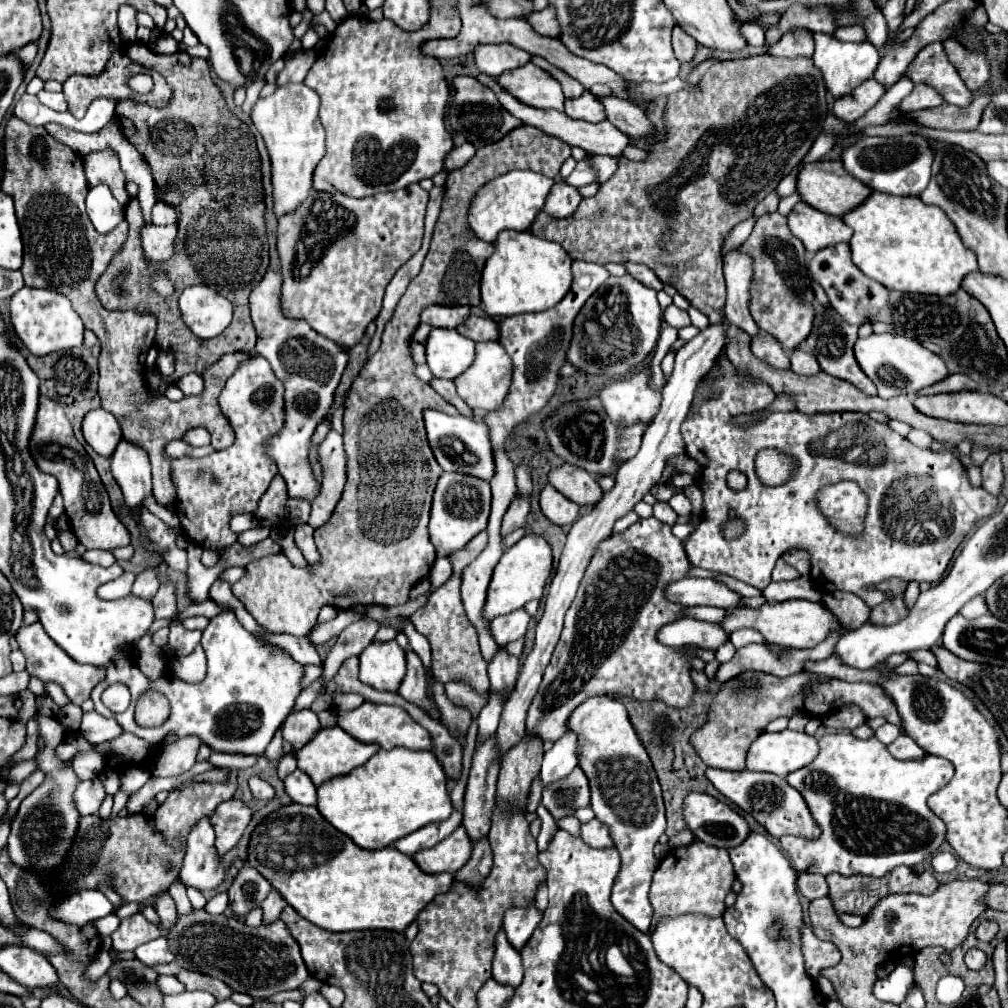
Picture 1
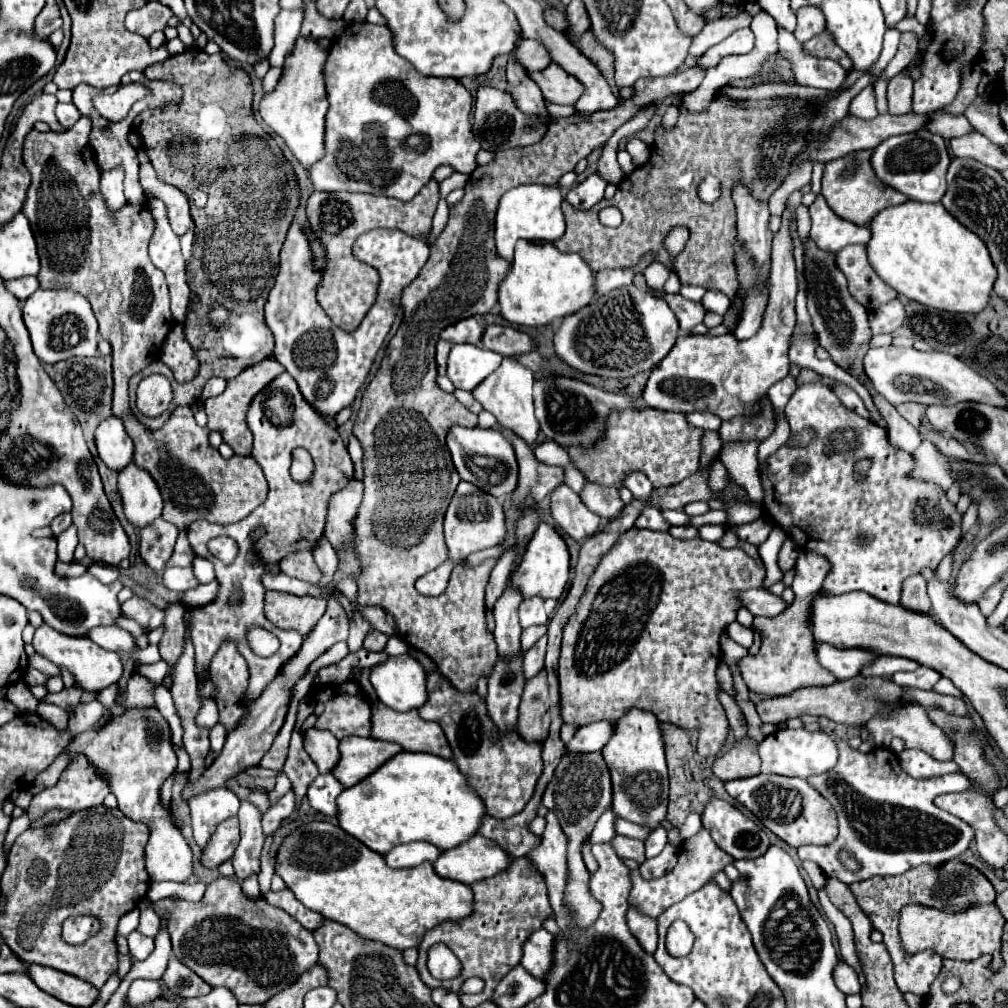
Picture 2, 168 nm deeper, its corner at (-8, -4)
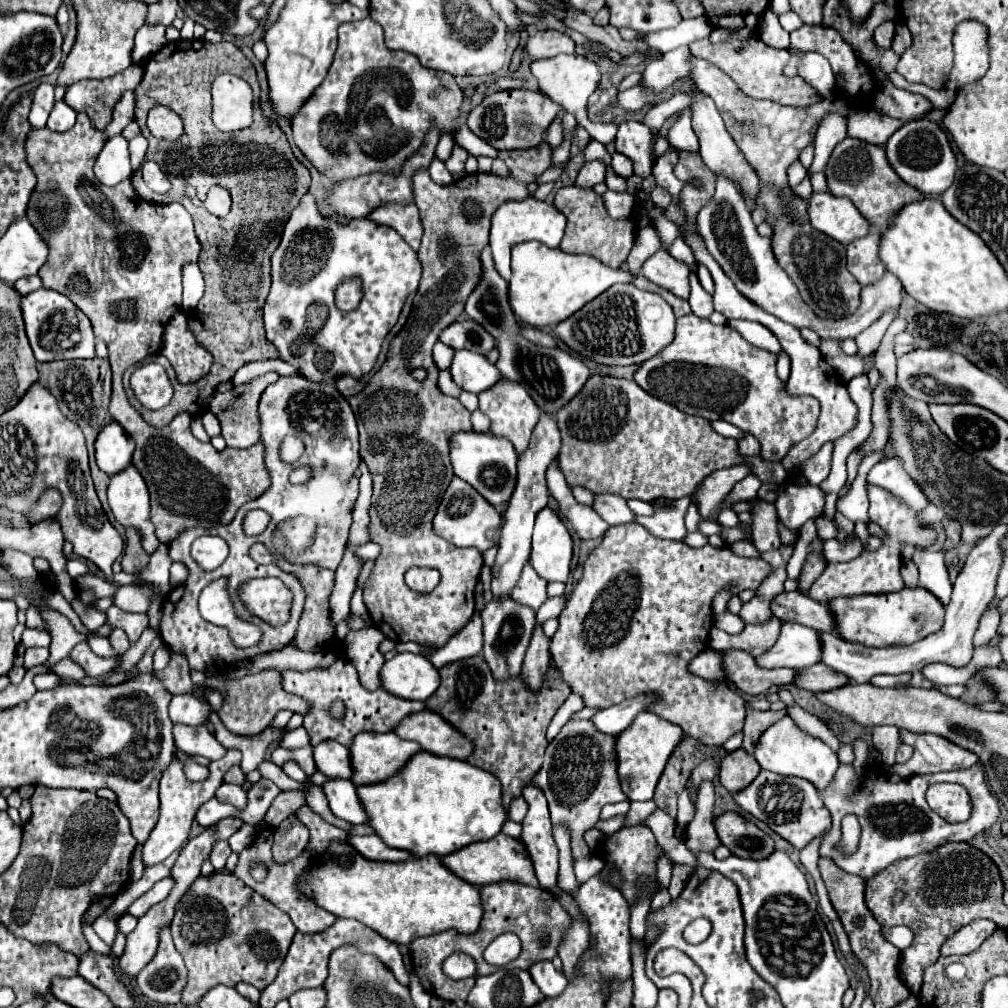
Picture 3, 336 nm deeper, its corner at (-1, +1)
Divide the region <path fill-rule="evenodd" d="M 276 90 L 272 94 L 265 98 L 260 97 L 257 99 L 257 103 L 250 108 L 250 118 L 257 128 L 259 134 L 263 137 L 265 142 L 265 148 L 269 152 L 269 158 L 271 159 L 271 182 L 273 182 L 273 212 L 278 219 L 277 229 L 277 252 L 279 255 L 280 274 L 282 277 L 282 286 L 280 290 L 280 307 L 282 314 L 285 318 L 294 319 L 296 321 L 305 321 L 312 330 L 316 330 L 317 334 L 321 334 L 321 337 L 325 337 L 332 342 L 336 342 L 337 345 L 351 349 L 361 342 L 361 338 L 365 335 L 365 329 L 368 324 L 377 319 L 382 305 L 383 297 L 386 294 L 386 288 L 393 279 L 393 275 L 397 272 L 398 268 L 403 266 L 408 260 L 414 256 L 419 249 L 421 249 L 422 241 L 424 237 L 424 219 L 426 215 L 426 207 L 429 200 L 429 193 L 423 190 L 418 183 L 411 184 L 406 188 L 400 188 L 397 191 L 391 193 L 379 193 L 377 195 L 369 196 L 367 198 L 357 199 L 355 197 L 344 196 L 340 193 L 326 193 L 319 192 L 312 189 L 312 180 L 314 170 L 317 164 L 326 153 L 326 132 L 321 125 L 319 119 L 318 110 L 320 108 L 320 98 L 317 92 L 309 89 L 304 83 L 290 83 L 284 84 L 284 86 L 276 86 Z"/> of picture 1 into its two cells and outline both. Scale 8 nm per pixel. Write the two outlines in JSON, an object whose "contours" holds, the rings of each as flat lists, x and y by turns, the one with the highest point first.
{"contours":[[[304,83,276,87,272,94,257,99,250,108,250,118,263,137,271,159,273,212,278,219,294,213,309,197,314,170,326,153,326,132,318,115,320,98,317,92]],[[418,183,361,199,312,189,294,213,278,218,276,247,282,277,280,307,285,318,307,322,321,337,346,349,359,344,368,324,376,320,381,311,393,275,421,249,428,200,428,191]]]}

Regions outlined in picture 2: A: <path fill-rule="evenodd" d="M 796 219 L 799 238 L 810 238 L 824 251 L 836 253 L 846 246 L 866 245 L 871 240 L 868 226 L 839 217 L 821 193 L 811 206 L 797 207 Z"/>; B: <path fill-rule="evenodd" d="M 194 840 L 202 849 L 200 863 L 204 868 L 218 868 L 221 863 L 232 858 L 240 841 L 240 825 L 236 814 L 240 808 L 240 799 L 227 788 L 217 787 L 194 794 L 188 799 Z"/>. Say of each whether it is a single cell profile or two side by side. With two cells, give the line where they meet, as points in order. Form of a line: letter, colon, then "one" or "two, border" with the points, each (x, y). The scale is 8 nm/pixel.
A: two, border (808, 206), (811, 222), (809, 237)
B: two, border (235, 817), (231, 816), (225, 819), (212, 832), (205, 842), (204, 849)

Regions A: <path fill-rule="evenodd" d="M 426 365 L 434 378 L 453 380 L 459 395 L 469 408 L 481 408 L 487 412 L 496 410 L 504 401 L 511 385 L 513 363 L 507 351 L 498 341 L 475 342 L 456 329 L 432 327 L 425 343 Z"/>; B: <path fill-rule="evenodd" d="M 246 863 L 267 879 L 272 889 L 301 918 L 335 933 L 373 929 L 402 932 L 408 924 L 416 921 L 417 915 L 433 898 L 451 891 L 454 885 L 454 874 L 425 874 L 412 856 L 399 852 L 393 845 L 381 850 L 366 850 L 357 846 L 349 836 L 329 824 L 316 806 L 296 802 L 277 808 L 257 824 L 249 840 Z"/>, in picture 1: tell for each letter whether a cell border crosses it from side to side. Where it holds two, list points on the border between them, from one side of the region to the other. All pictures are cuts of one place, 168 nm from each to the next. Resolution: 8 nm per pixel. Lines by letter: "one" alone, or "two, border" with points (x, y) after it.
A: two, border (476, 342), (474, 344), (472, 361), (453, 380)
B: one

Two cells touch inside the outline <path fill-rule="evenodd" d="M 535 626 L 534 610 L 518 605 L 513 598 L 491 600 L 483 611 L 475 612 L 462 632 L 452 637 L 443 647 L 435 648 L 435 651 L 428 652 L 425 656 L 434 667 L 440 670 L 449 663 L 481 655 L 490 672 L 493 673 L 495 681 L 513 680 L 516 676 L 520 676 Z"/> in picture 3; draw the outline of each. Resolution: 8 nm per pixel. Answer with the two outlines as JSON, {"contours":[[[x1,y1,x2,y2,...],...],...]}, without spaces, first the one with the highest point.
{"contours":[[[513,598,491,600,481,611,483,621,483,648,481,657,497,682,513,680,520,676,523,660,536,626,535,611,518,605]],[[475,612,472,620,462,629,462,632,452,637,443,647,435,648,435,651,428,652,425,656,434,667,440,670,449,663,481,655,483,643,481,612]]]}

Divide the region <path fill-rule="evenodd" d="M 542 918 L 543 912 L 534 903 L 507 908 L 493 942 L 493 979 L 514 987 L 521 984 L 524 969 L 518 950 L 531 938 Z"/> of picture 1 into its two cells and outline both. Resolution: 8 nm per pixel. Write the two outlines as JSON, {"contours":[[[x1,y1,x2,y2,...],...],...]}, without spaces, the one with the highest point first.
{"contours":[[[534,903,528,906,510,906,504,913,502,927,517,951,531,938,535,928,543,918,543,912,535,908]],[[503,927,495,933,493,942,494,955,492,960,493,979,517,987,524,975,520,953,511,946]]]}

